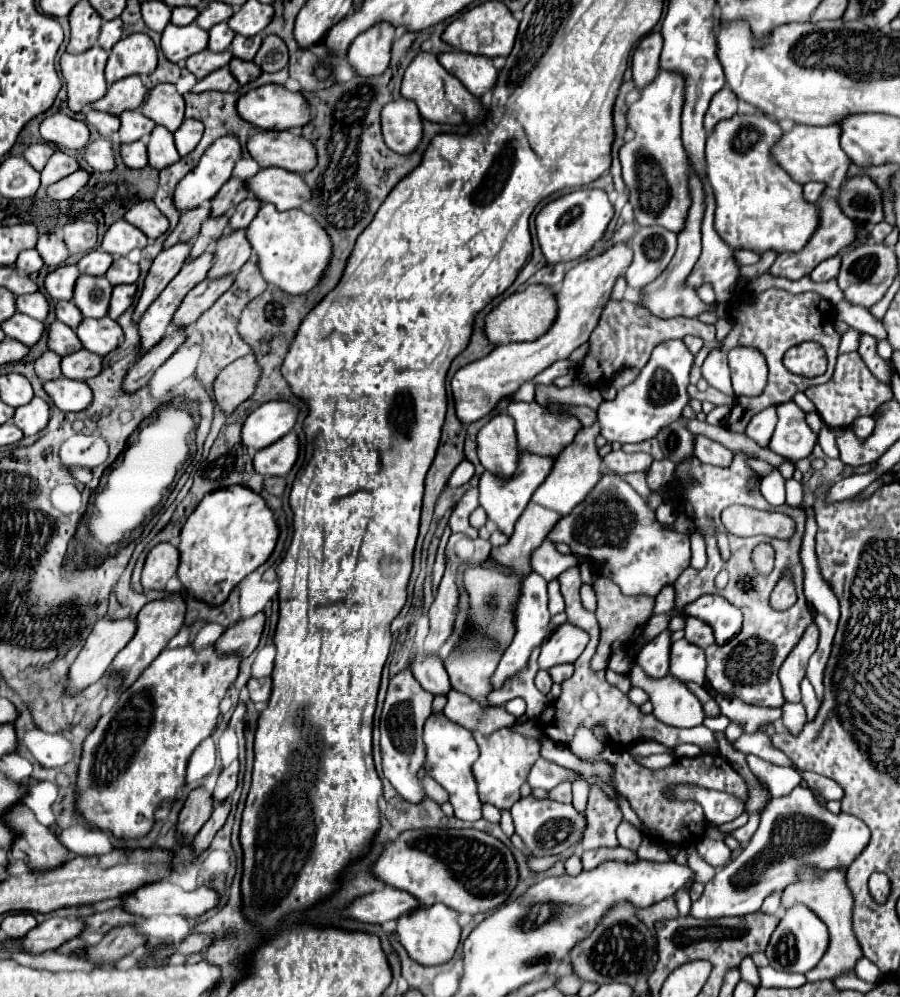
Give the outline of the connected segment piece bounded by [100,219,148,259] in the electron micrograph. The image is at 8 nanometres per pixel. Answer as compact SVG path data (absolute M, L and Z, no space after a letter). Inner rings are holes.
M116 221L104 235L102 239L102 251L118 257L128 255L132 249L144 249L146 247L146 235L136 229L134 225L130 225L128 221Z

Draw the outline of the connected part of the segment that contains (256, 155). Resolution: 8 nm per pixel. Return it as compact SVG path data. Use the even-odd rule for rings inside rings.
M258 131L250 137L248 151L260 167L282 167L294 173L308 173L318 163L314 143L290 131Z

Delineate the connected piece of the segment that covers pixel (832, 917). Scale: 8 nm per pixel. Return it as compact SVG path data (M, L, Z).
M802 865L798 869L798 879L790 883L782 891L782 909L790 909L794 905L804 905L812 913L816 913L828 927L830 931L830 945L828 951L824 953L822 961L806 973L808 981L834 981L842 973L848 973L856 967L856 963L864 957L862 947L852 931L852 907L854 907L854 897L846 885L846 869L832 869L832 871L822 871L814 865Z

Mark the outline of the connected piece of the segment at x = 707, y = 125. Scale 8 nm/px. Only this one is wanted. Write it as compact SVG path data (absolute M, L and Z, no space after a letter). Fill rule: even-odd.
M722 89L722 93L718 93L718 97L714 97L714 101L710 101L708 113L704 117L704 129L708 133L712 133L714 125L722 119L730 119L736 115L738 109L738 99L734 97L734 93L730 93L730 89Z

